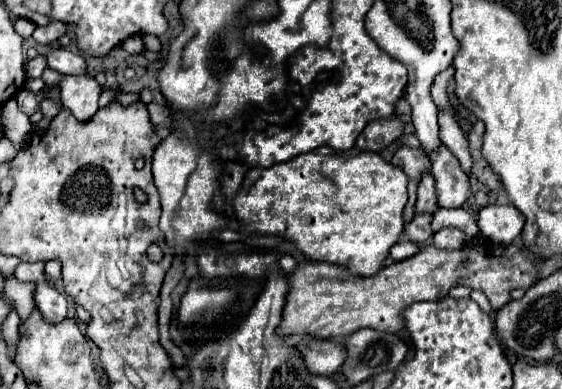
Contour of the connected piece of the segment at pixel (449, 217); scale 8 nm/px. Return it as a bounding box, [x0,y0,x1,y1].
[432,208,480,240]

